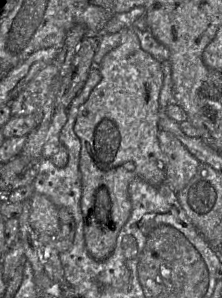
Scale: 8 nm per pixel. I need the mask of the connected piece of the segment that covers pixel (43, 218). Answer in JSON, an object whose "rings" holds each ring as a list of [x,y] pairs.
{"rings":[[[33,193],[30,201],[29,223],[38,235],[55,237],[59,231],[58,207],[45,195]]]}

